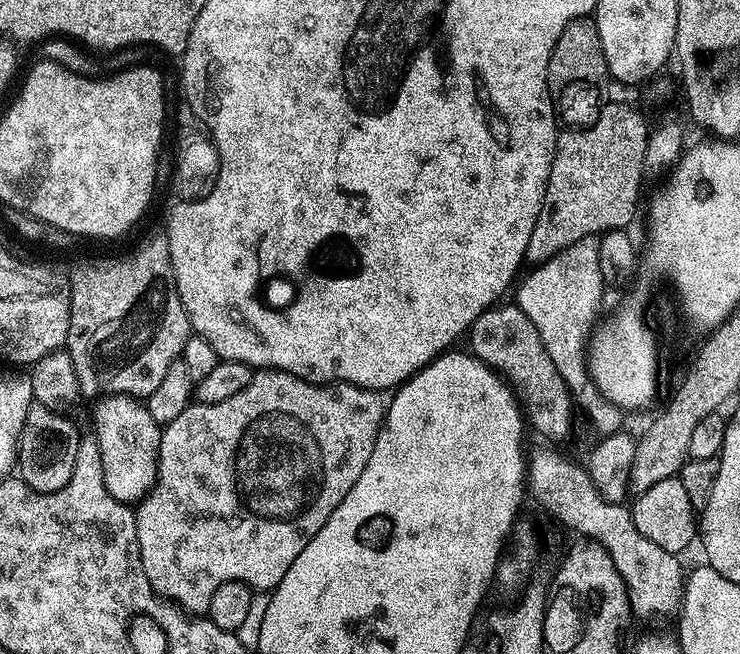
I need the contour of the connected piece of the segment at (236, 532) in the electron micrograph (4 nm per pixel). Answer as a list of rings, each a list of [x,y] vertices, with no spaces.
[[[260,370],[253,375],[250,386],[246,386],[246,390],[238,390],[234,398],[226,398],[226,402],[213,404],[193,402],[186,410],[182,410],[182,414],[178,414],[178,418],[174,418],[174,422],[163,425],[160,434],[160,457],[156,467],[156,485],[134,508],[142,570],[153,592],[165,601],[179,606],[185,613],[204,614],[210,606],[210,598],[214,598],[214,590],[218,590],[218,586],[222,586],[222,582],[227,580],[240,580],[253,590],[275,589],[276,585],[282,582],[286,570],[290,570],[294,558],[298,558],[298,554],[302,554],[302,550],[312,541],[314,534],[322,530],[330,514],[334,514],[334,510],[343,502],[346,494],[350,494],[354,482],[358,482],[362,470],[367,466],[376,441],[376,433],[380,431],[386,415],[385,401],[380,401],[376,396],[379,395],[374,394],[373,389],[359,388],[357,384],[307,384],[305,380],[291,376],[289,372]]]

